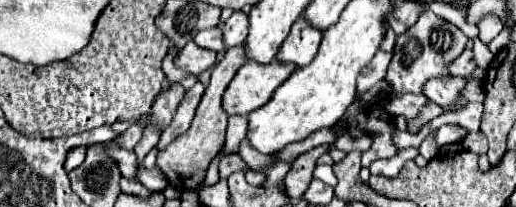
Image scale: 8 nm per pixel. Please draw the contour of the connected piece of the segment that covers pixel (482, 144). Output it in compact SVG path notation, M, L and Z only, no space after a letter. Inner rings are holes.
M482 132L469 133L464 142L463 147L468 151L479 153L479 155L486 154L488 151L488 141Z

